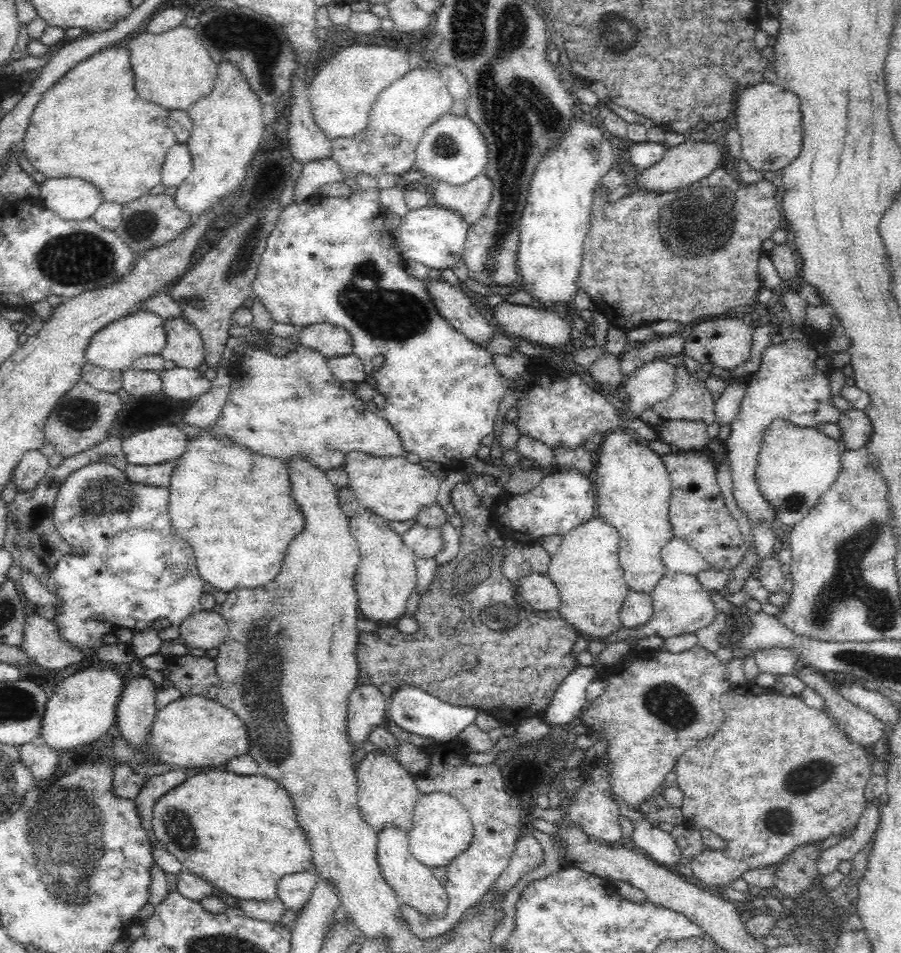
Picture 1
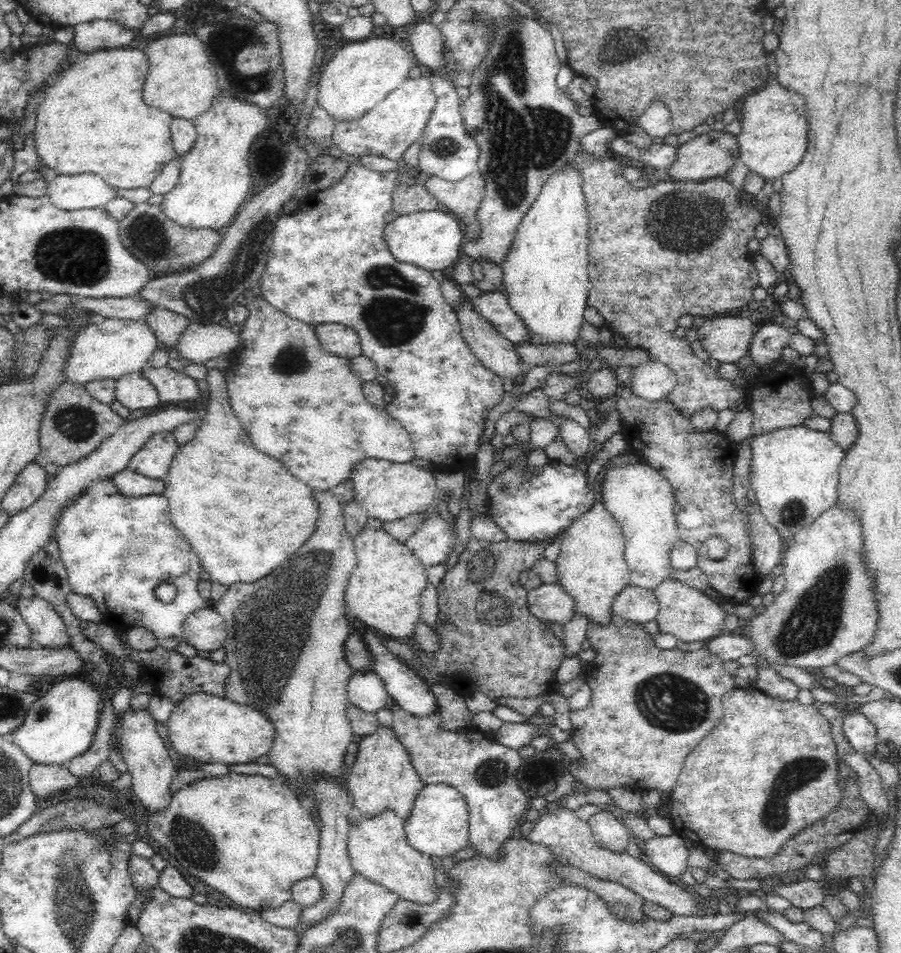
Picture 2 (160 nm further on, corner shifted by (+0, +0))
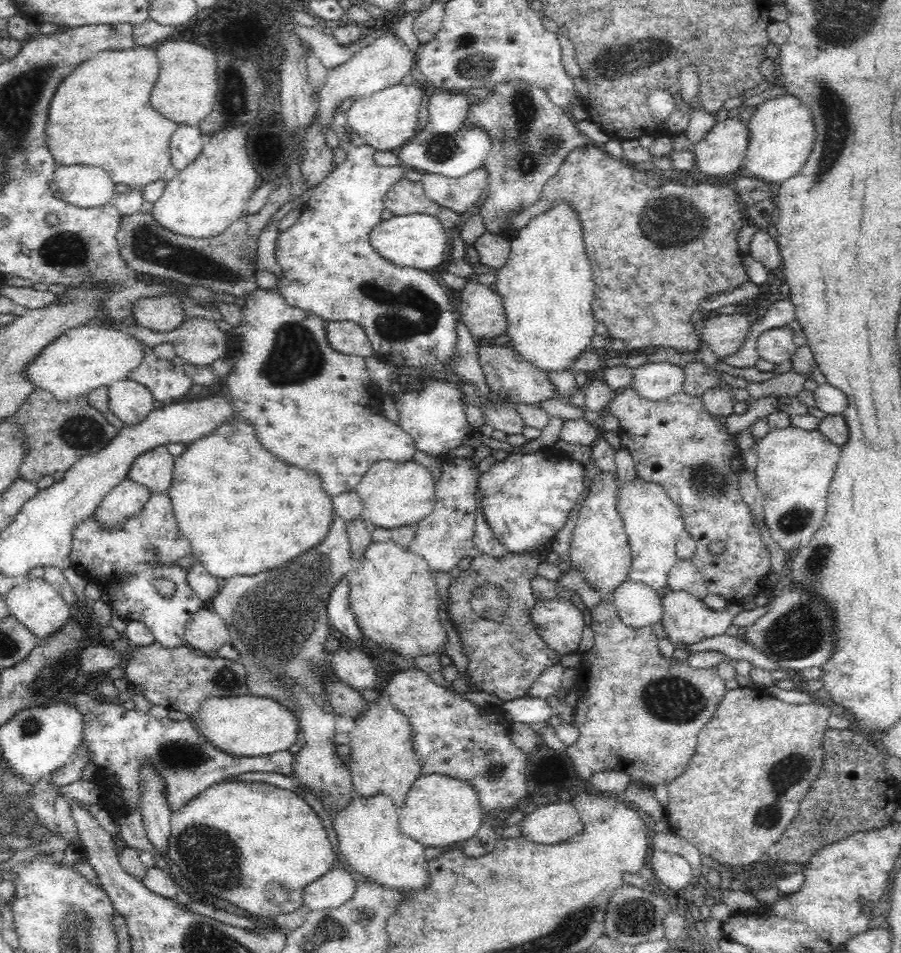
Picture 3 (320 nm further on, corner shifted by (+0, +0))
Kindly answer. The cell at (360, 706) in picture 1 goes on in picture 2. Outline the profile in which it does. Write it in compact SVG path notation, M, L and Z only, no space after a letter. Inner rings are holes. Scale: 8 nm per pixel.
M354 671L346 684L347 698L350 704L364 713L376 713L380 708L388 707L390 699L382 679L373 671Z

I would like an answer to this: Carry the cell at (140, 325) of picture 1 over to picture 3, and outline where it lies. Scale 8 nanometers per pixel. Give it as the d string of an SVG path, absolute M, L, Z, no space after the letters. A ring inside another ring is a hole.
M94 323L82 325L58 336L50 344L42 348L40 355L36 356L24 370L22 376L28 377L33 383L33 390L44 389L54 396L57 401L69 401L74 397L87 396L93 390L107 387L111 382L115 383L126 379L126 375L142 362L144 344L136 337L130 336L120 329L119 325Z

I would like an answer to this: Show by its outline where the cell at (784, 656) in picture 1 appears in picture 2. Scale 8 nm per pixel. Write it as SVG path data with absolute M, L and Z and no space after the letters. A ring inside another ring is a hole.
M842 506L830 507L824 511L812 524L806 525L800 532L795 533L793 538L789 541L790 546L784 556L784 568L783 577L785 578L784 589L776 595L774 602L765 608L761 615L756 615L747 623L743 624L742 631L748 635L748 638L753 643L753 648L765 659L767 663L773 663L778 665L789 665L802 668L804 670L810 670L812 668L820 669L821 667L834 665L840 658L853 654L854 652L864 649L874 637L876 631L876 624L878 623L878 611L876 611L876 605L874 605L874 593L872 593L872 581L866 573L866 567L862 563L862 531L860 531L860 523L854 518L854 512L848 510L848 508L842 508Z

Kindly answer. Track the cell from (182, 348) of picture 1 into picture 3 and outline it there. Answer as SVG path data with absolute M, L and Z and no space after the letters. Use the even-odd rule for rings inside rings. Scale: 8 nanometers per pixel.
M178 294L140 298L132 304L131 314L136 324L154 332L168 332L182 325L184 311Z

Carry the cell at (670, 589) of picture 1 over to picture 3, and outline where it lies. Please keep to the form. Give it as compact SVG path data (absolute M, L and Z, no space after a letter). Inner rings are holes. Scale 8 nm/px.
M665 589L661 592L661 601L663 604L663 615L661 618L664 630L671 643L680 642L684 645L698 644L702 640L726 634L726 631L732 625L732 620L738 612L742 610L742 605L733 603L723 611L715 611L709 608L703 600L684 591L674 592Z

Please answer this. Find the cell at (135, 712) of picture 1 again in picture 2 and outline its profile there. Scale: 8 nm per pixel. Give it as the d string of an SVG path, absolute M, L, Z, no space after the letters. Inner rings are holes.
M149 710L140 712L125 712L124 726L122 726L122 752L128 773L132 775L132 796L136 797L148 812L148 816L167 808L173 793L170 783L173 781L175 765L172 763L166 744L160 740L154 720Z

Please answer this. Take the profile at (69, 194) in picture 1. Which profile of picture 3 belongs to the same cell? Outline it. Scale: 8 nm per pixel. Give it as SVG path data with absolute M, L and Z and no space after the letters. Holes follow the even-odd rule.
M58 165L53 175L53 181L62 193L62 199L80 209L102 207L109 203L115 194L116 184L108 177L102 168L85 165L62 167Z

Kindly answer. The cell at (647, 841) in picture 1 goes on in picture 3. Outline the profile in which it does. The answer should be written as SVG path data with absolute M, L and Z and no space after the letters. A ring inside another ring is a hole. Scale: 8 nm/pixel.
M654 849L651 870L664 889L678 897L695 883L688 861L672 853Z

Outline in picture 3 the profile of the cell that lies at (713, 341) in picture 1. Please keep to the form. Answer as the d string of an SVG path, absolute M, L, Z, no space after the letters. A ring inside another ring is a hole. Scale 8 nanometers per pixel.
M719 314L705 322L700 338L716 356L724 359L738 352L748 332L749 324L744 315Z

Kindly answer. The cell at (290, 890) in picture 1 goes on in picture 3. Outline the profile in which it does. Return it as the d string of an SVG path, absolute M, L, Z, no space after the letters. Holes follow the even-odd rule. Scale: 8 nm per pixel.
M342 866L332 868L312 884L306 885L304 906L312 912L340 908L354 896L356 885L352 874Z

